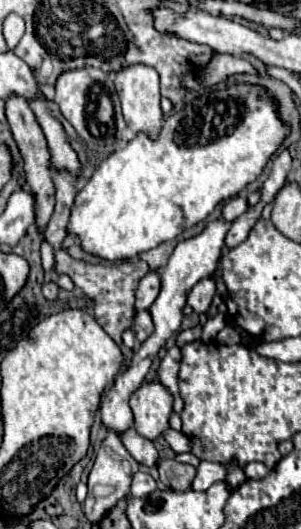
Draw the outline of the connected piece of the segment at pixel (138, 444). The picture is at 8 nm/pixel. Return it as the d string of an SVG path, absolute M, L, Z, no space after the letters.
M128 429L126 433L122 433L122 443L128 449L128 453L142 465L146 467L154 467L156 459L158 459L158 451L154 449L154 443L144 439L142 435L136 433L136 429Z

